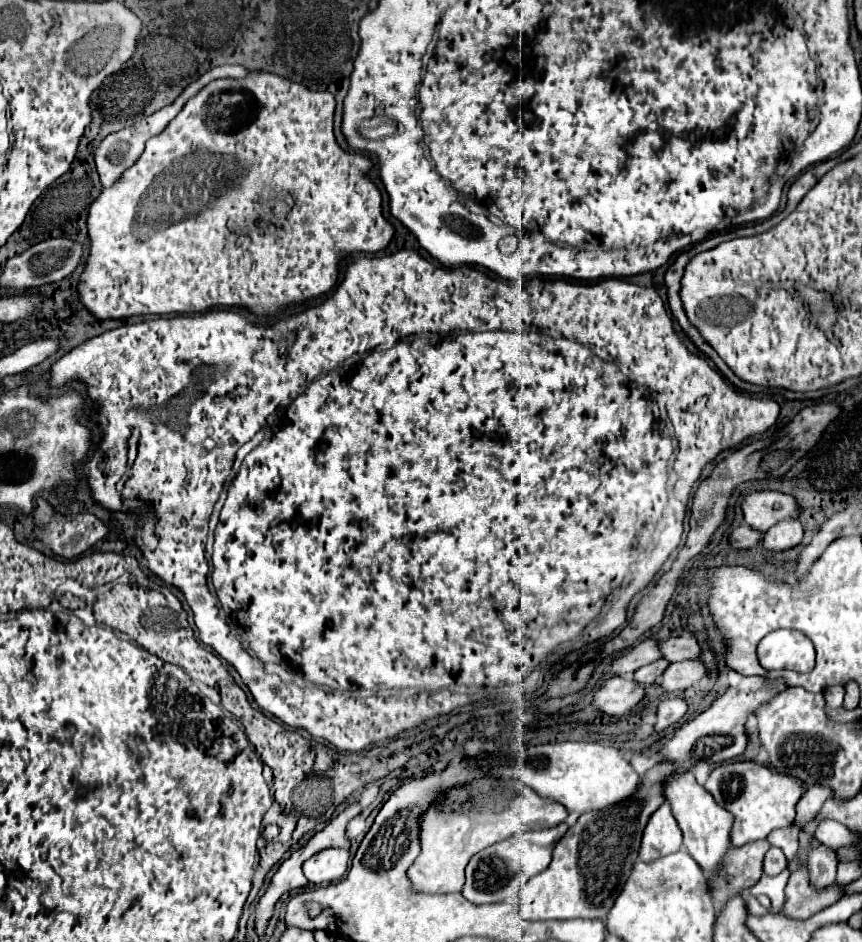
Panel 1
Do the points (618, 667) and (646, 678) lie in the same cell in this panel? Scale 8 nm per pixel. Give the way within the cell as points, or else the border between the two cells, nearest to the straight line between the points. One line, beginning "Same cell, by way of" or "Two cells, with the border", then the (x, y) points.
Two cells, with the border (632, 676), (633, 672), (640, 670), (640, 667), (644, 667), (644, 665), (649, 665), (650, 663), (653, 663), (654, 661), (663, 658)

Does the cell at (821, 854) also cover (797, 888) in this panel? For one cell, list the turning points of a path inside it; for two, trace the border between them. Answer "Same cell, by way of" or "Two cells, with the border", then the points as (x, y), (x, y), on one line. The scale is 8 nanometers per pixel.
Two cells, with the border (813, 846), (809, 852), (808, 859), (811, 884), (814, 887), (820, 889), (835, 884)

